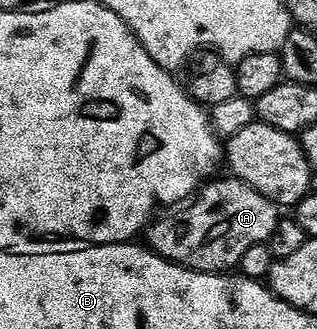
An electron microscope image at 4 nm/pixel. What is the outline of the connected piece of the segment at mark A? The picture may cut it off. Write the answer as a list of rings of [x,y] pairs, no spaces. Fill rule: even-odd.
[[[226,177],[208,181],[190,204],[168,213],[168,218],[160,217],[146,231],[146,245],[178,266],[202,274],[225,274],[238,267],[241,256],[253,244],[270,243],[273,228],[277,228],[281,217],[280,207],[241,179]]]

